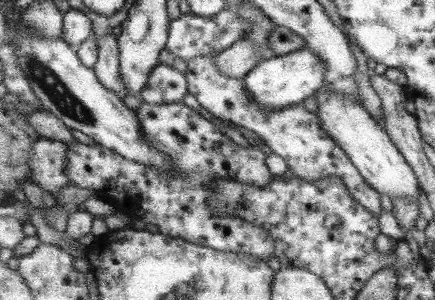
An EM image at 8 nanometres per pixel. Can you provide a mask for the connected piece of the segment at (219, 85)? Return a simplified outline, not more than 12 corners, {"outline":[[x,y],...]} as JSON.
{"outline":[[195,58],[189,93],[215,119],[256,133],[313,182],[341,177],[381,215],[381,193],[303,102],[261,109],[243,78]]}

